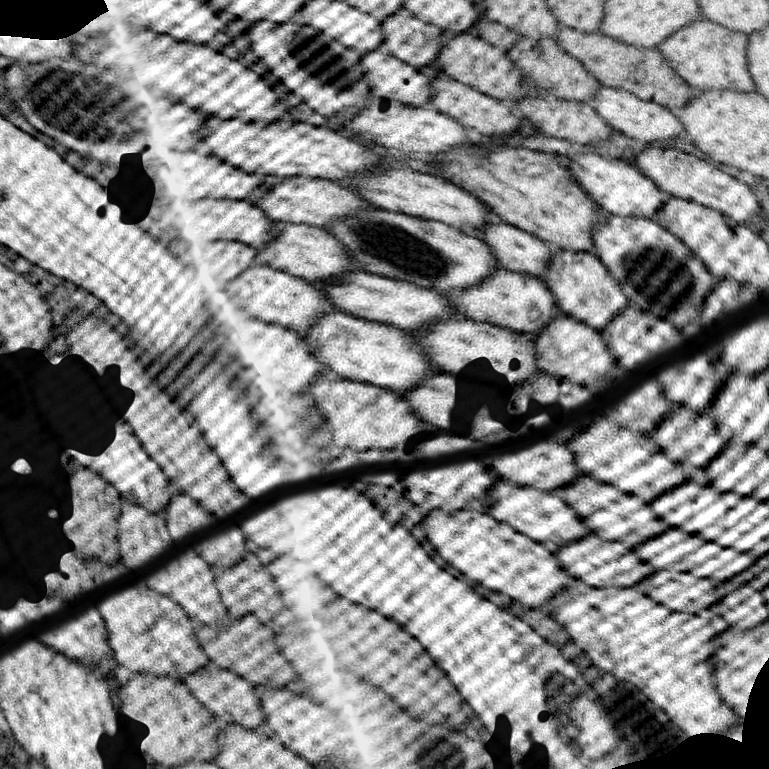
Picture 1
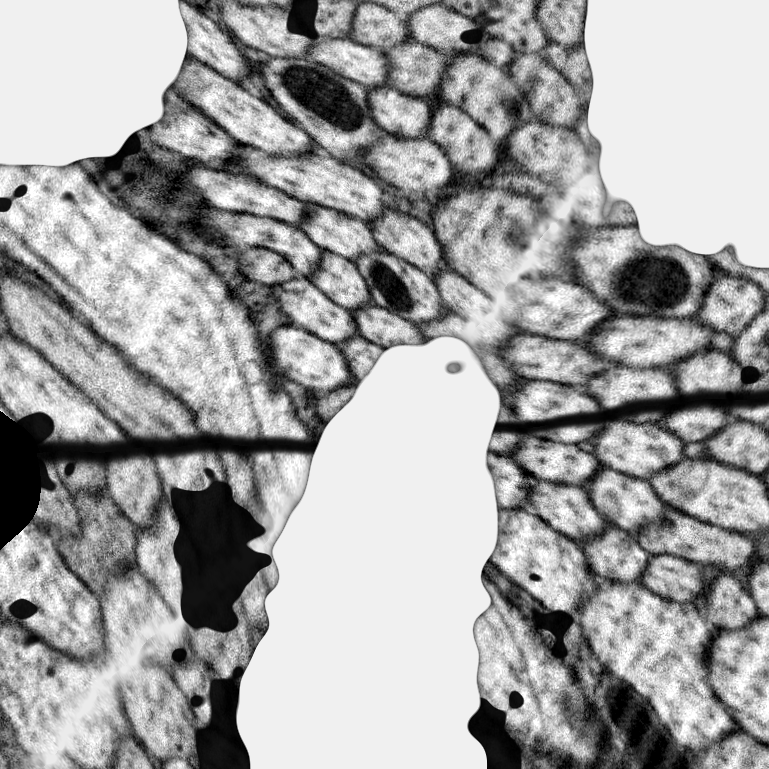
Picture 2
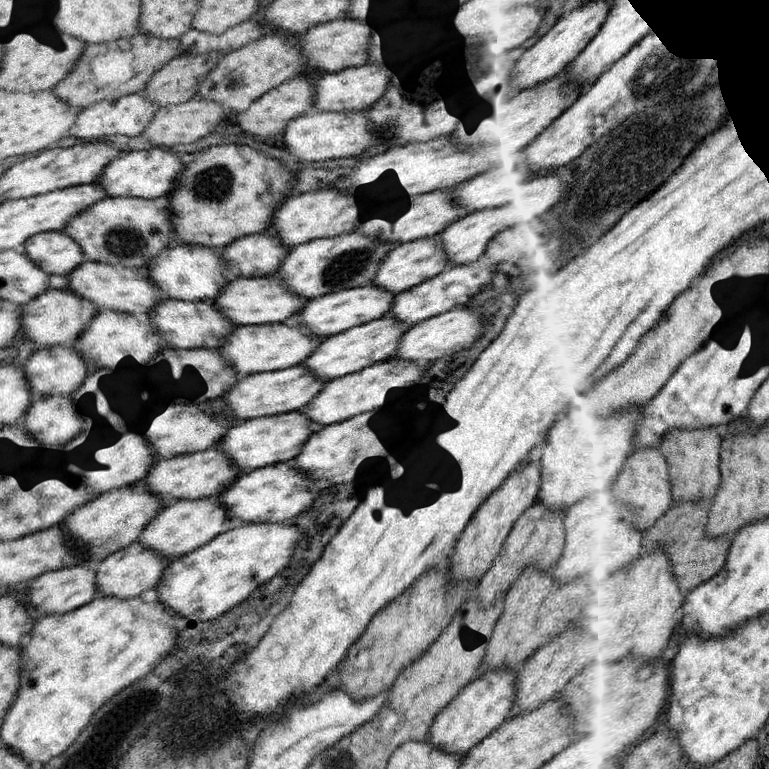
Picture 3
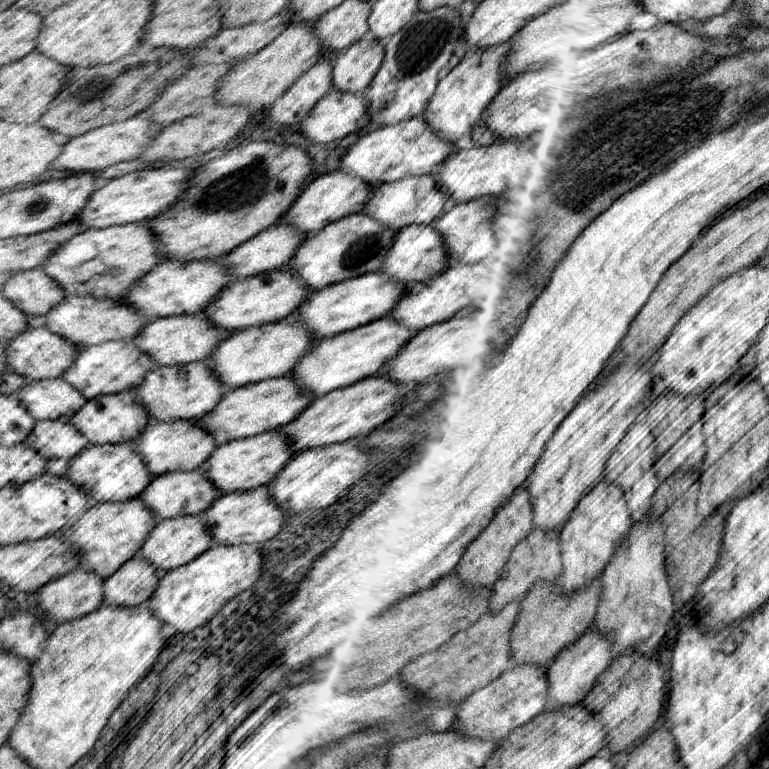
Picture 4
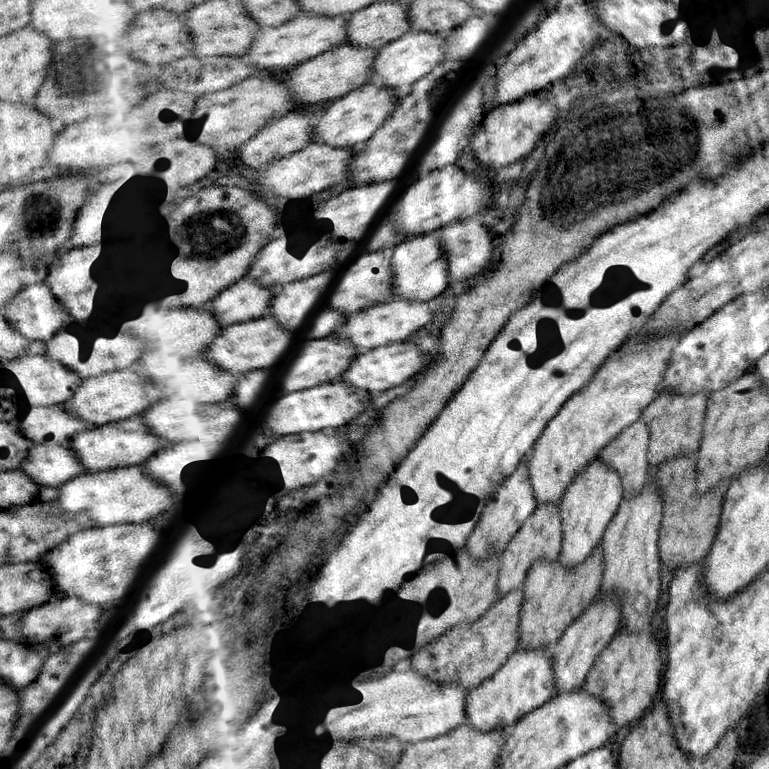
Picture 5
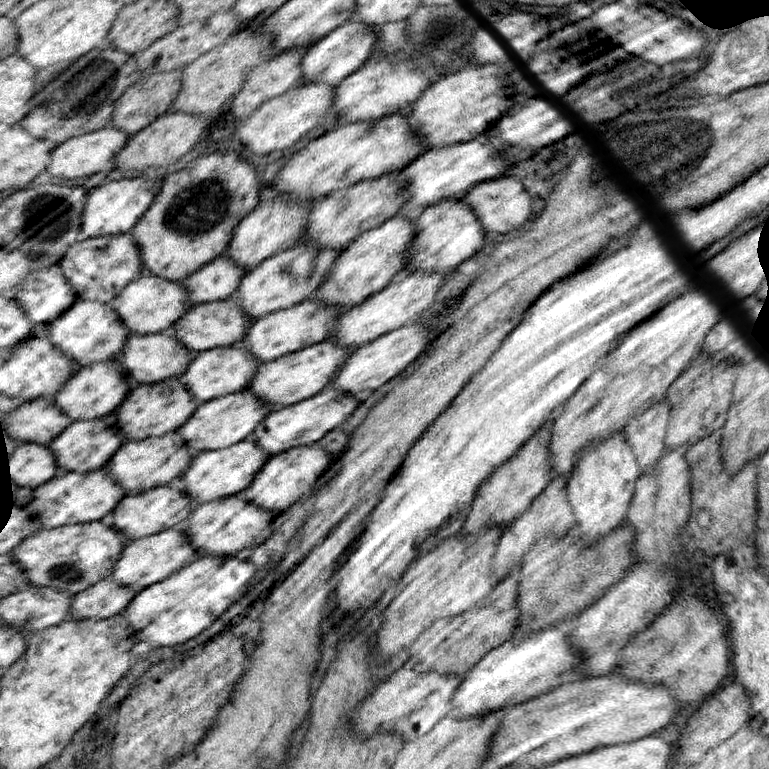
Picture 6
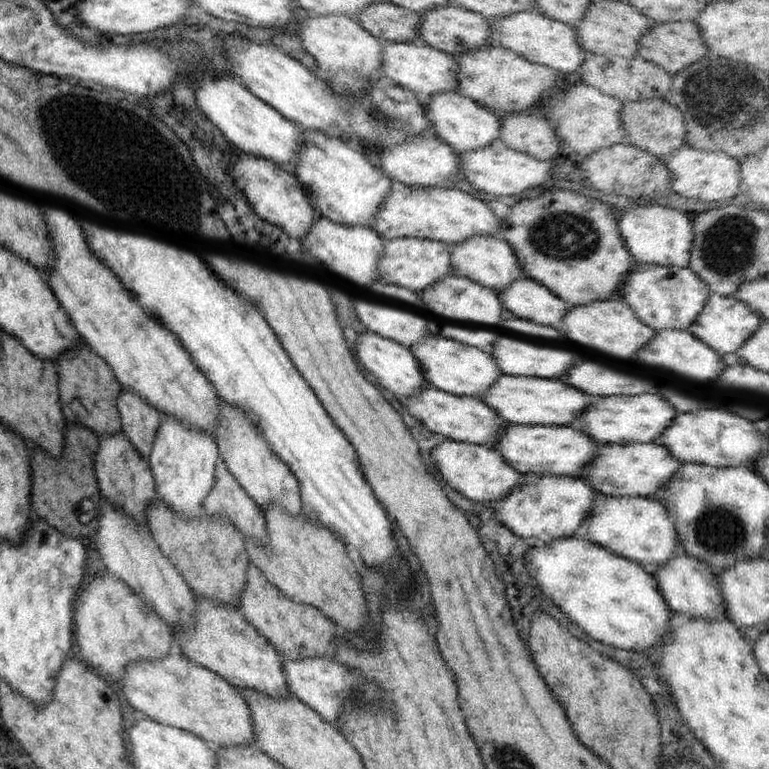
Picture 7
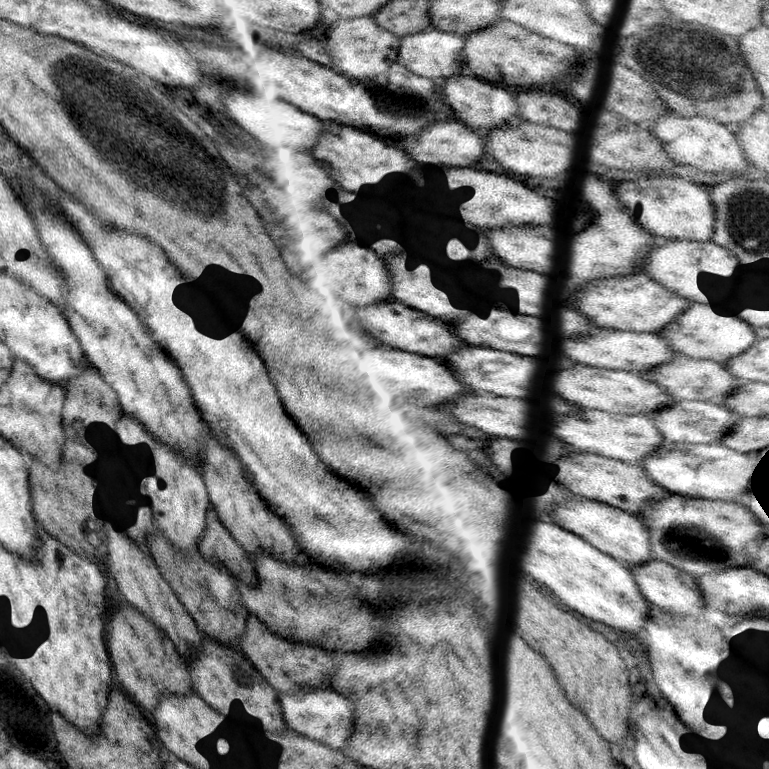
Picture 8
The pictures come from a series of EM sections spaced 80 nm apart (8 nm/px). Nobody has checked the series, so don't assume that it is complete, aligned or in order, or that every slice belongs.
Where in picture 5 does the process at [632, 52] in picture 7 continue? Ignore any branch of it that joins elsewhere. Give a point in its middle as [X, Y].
[221, 28]

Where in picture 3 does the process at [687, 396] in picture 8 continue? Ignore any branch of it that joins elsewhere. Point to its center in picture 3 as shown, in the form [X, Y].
[113, 339]

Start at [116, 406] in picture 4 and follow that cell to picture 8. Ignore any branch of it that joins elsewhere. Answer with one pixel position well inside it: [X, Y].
[688, 421]

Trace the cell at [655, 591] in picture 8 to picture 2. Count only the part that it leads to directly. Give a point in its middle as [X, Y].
[618, 557]

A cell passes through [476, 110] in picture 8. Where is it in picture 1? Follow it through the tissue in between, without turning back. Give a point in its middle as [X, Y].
[391, 79]

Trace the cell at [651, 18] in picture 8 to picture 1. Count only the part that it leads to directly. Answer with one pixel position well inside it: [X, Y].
[578, 1]

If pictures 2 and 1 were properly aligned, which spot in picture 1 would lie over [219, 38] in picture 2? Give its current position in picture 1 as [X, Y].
[214, 17]

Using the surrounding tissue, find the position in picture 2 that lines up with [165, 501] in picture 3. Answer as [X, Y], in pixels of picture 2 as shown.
[594, 490]

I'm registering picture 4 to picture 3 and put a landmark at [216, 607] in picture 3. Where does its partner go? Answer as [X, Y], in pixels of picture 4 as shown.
[207, 615]

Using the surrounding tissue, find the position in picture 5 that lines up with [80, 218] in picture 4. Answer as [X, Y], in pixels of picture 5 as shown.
[88, 225]

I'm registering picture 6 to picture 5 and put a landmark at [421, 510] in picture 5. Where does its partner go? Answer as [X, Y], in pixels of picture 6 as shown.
[415, 510]

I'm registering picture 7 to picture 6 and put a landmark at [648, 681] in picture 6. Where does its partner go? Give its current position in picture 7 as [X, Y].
[151, 667]

